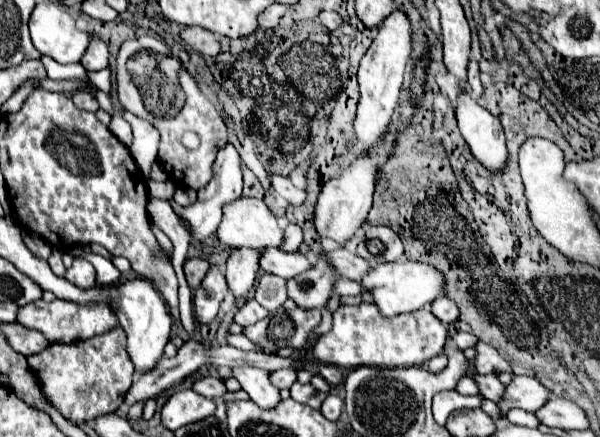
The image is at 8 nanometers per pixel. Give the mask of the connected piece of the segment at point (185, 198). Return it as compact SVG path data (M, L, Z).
M178 188L174 194L174 200L181 206L192 204L197 199L197 192L192 188Z

